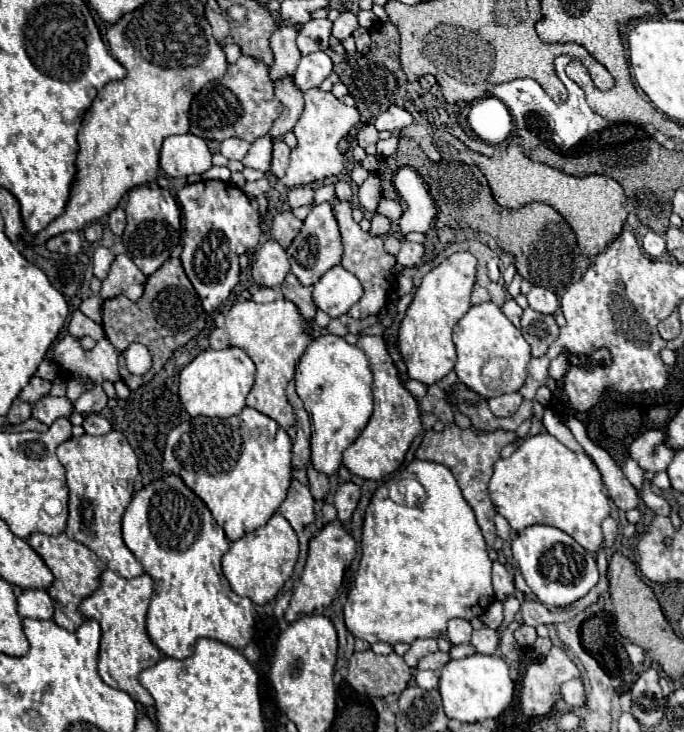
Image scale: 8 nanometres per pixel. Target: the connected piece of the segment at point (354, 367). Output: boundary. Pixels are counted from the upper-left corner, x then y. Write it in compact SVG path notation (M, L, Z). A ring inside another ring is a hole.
M321 335L313 339L297 363L295 385L297 395L303 401L309 417L311 417L311 463L321 473L337 473L341 465L341 453L359 437L363 427L367 425L373 413L373 395L371 395L371 369L365 353L357 345L349 345L343 337L337 335Z

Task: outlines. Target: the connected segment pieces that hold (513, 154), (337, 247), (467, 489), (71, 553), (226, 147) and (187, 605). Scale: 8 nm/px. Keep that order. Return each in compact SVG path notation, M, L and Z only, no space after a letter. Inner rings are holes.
M435 131L433 145L445 161L463 161L463 163L477 165L489 181L493 199L501 207L517 209L517 207L523 207L533 201L551 205L571 225L571 229L577 235L577 245L579 245L581 253L587 257L597 257L599 253L603 253L611 245L611 241L615 241L615 237L619 237L619 233L623 229L623 223L627 219L627 209L625 209L627 197L625 197L621 185L611 177L609 179L605 175L573 177L573 175L557 171L545 163L533 161L523 153L519 137L513 137L511 143L507 145L507 149L495 157L485 157L485 155L471 151L465 143L461 143L457 137L453 137L447 131Z
M321 203L311 209L307 219L303 221L301 233L293 239L293 243L287 249L289 261L291 261L291 273L299 279L301 285L315 285L323 273L327 273L331 267L341 263L341 237L339 237L339 227L333 217L331 203Z
M455 423L447 425L441 433L437 431L427 431L419 449L415 451L415 457L417 459L423 459L423 461L433 461L433 463L441 463L445 465L457 479L461 491L463 491L463 497L465 501L471 505L471 509L475 511L475 517L477 517L477 525L481 527L483 531L483 537L485 537L485 543L487 543L487 549L489 549L489 559L493 561L493 589L495 589L495 597L499 601L503 601L505 597L508 597L515 591L515 585L513 577L509 575L509 571L505 569L505 565L501 565L497 561L497 555L495 555L495 549L493 549L493 541L495 541L495 523L493 523L493 517L495 517L495 507L489 499L489 491L487 491L487 485L489 485L489 479L491 479L491 473L493 473L493 465L495 461L499 459L499 451L507 445L507 443L513 443L517 437L515 431L495 431L495 433L477 433L473 429L459 429Z
M33 533L27 543L33 547L33 551L45 561L45 565L51 569L55 581L53 585L47 589L47 593L51 595L51 599L55 601L57 609L55 609L55 623L67 631L75 631L81 623L83 623L83 615L77 611L77 605L81 599L85 599L91 591L97 589L99 585L99 573L105 567L99 567L101 561L99 557L87 549L83 543L69 539L65 533L61 535L45 535L45 533ZM67 605L71 605L71 609L67 609Z
M237 137L225 139L225 141L221 143L221 155L227 157L227 159L237 159L237 161L241 161L247 151L249 151L249 143L243 141L243 139L237 139Z
M165 475L135 493L123 515L123 541L153 579L153 597L147 611L147 635L165 657L189 657L195 641L201 637L223 641L239 651L245 649L253 639L253 603L247 597L235 595L221 571L221 557L229 549L229 539L211 517L205 503L189 491L179 477Z

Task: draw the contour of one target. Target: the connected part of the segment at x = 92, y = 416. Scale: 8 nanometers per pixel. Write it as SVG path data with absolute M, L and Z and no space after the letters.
M89 413L89 415L85 415L83 429L87 435L105 435L111 431L111 425L105 417L101 417L97 413Z

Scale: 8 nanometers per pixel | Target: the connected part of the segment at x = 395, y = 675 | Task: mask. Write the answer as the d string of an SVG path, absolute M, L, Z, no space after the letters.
M371 649L353 653L349 661L347 683L363 695L387 697L389 693L399 695L411 681L411 667L401 655L377 655Z

